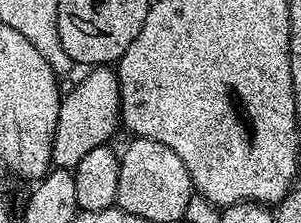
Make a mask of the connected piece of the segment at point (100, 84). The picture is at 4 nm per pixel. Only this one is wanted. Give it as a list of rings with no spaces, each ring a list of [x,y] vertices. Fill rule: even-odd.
[[[92,68],[72,91],[60,99],[57,127],[53,134],[53,152],[51,165],[56,168],[75,168],[78,160],[94,148],[111,143],[112,133],[120,120],[120,85],[116,71],[112,68]]]

